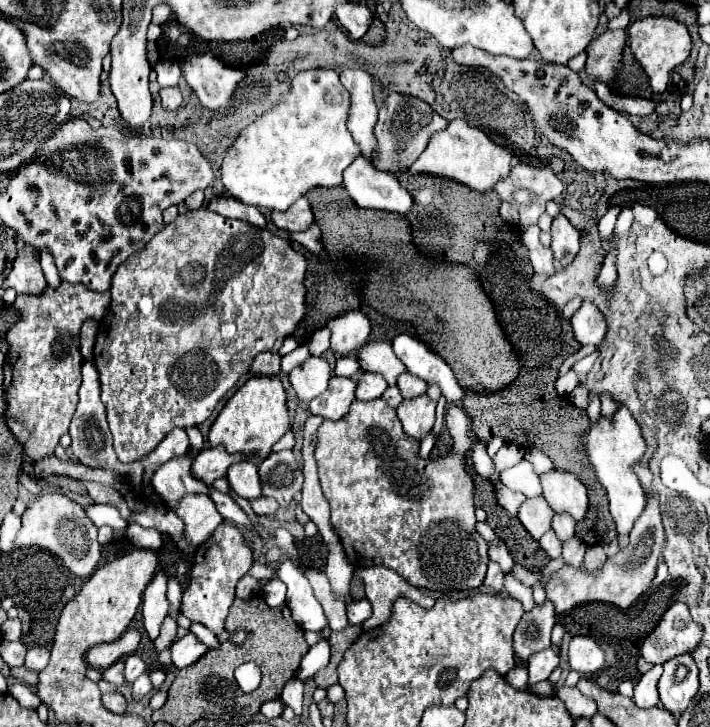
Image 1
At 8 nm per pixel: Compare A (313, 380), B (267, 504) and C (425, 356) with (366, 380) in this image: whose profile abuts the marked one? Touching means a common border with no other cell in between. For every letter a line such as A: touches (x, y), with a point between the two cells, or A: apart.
A: apart
B: apart
C: apart

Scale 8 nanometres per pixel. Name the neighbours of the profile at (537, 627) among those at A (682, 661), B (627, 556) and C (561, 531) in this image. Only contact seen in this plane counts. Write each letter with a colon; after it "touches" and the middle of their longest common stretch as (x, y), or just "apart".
A: apart
B: touches (553, 605)
C: apart

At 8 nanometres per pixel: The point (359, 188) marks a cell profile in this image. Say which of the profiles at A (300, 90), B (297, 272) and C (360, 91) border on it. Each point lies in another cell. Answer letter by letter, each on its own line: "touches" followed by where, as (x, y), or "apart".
A: touches (347, 167)
B: apart
C: touches (366, 159)

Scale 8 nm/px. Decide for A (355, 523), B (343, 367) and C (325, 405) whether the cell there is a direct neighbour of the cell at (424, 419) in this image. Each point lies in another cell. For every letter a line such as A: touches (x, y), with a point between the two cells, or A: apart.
A: touches (403, 429)
B: apart
C: apart

